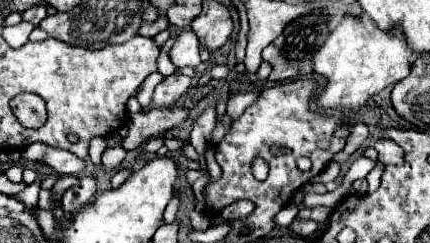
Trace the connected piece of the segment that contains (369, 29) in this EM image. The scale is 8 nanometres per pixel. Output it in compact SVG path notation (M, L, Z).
M347 16L313 56L313 72L325 76L327 80L325 86L317 92L317 104L325 110L363 108L371 96L379 94L387 86L397 84L409 74L411 54L413 52L409 52L401 32L383 32L367 16L361 20Z

